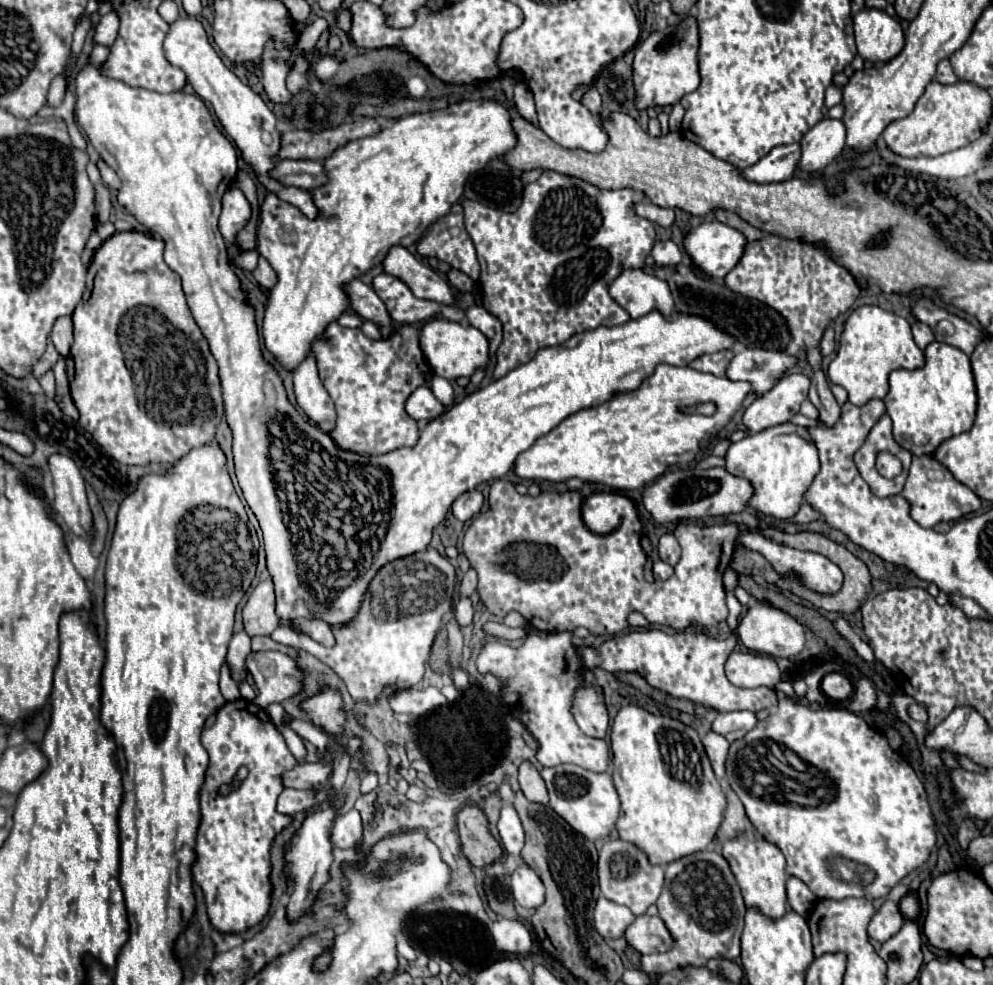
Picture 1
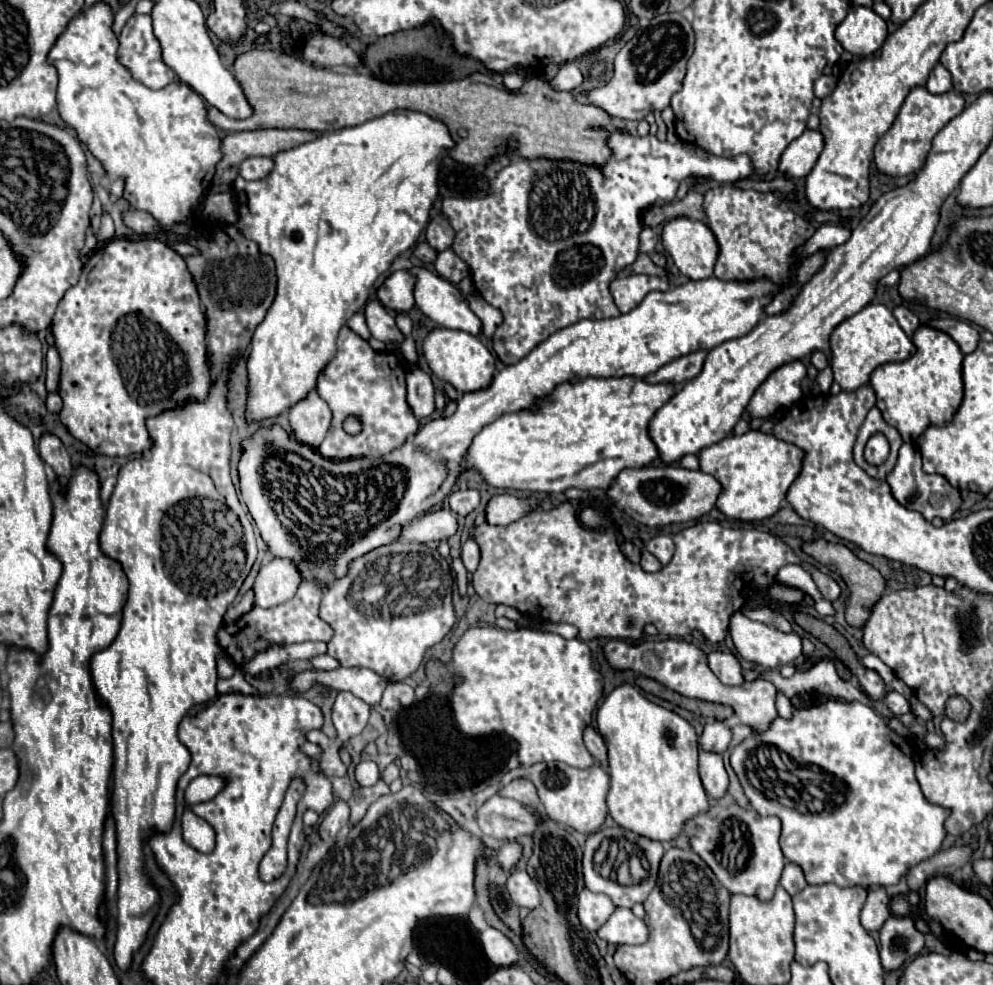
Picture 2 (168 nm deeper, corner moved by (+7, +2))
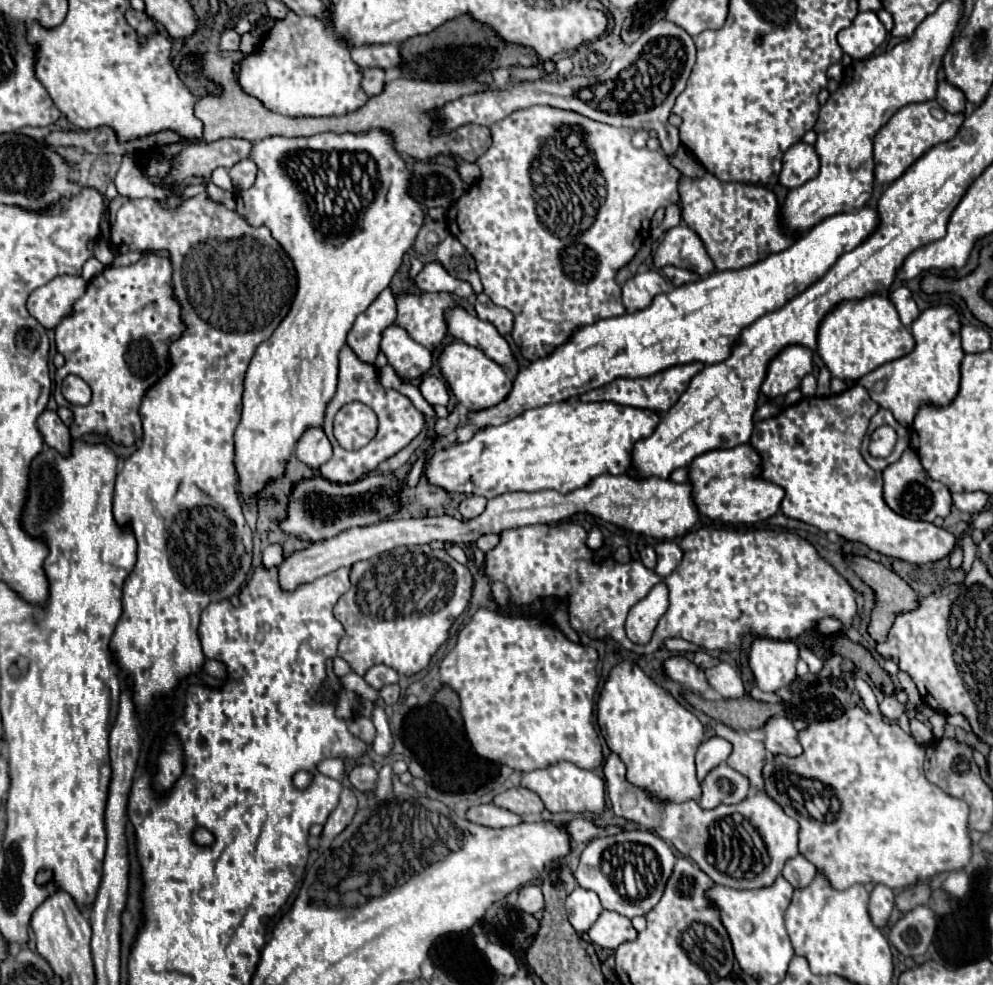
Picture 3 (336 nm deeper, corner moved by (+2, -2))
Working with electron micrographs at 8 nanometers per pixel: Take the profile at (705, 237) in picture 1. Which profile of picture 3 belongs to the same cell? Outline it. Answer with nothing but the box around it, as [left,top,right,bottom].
[654,223,714,277]

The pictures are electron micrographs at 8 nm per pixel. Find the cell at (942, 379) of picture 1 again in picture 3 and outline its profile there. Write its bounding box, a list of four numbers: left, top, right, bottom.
[858,305,964,427]

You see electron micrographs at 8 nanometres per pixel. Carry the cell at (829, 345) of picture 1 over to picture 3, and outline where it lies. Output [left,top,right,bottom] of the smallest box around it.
[816,367,830,397]

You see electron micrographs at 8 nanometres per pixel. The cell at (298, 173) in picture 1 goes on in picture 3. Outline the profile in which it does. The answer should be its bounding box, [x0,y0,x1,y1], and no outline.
[230,159,256,191]

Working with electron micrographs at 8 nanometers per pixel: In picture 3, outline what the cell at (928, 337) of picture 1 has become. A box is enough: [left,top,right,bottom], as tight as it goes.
[890,285,920,327]

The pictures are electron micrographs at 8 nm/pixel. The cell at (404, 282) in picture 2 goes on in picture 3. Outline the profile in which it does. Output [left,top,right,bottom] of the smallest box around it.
[416,261,474,299]

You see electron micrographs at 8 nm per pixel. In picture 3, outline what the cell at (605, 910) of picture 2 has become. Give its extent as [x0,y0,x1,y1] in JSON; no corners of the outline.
[566,887,602,933]

